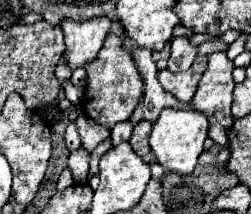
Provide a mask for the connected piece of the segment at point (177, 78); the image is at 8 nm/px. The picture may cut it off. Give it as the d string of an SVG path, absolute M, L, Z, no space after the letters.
M197 55L195 63L189 71L183 71L183 73L171 73L167 69L159 71L159 83L165 87L165 91L173 93L179 101L191 103L191 99L197 91L199 79L207 69L207 61L209 61L207 55Z

